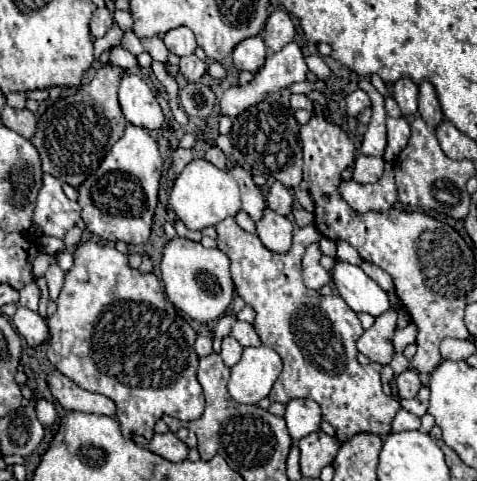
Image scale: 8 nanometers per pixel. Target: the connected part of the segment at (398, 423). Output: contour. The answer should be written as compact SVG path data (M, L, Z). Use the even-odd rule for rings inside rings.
M399 410L393 418L393 430L395 432L403 432L403 430L419 430L421 420L417 416L413 416L407 410Z

